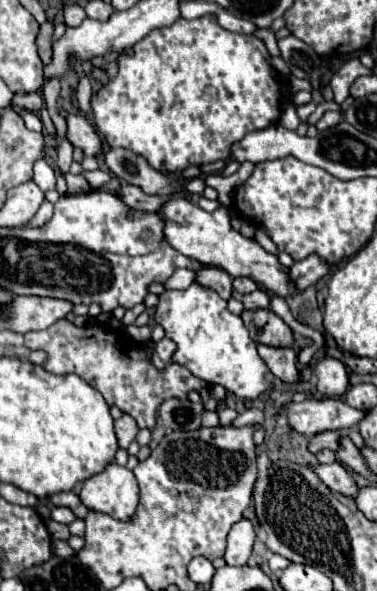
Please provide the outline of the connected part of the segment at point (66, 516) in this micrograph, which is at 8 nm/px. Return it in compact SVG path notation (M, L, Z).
M51 507L51 515L53 515L55 521L65 523L65 525L69 525L69 523L73 523L77 519L69 507Z

